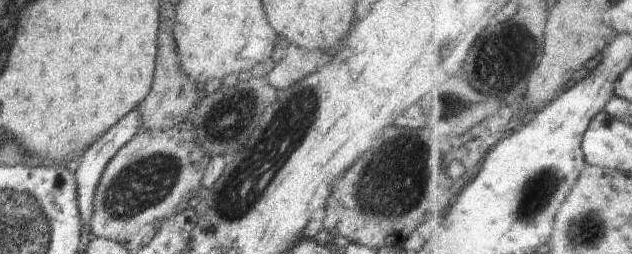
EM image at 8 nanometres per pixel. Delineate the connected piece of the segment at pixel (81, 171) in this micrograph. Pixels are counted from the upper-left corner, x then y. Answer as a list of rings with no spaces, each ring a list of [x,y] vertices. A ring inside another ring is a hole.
[[[138,107],[134,108],[130,114],[126,114],[126,117],[122,118],[120,122],[116,122],[102,138],[96,140],[88,150],[81,156],[80,162],[73,169],[76,174],[76,185],[78,186],[78,205],[79,214],[82,226],[84,228],[91,228],[92,216],[94,214],[94,194],[96,194],[96,186],[100,181],[100,176],[108,162],[118,153],[118,150],[128,144],[132,138],[135,138],[142,129],[142,120],[140,120],[140,112]]]

